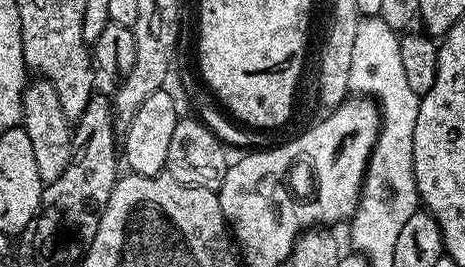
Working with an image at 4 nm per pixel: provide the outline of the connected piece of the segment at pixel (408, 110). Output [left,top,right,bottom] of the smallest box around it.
[349,17,420,251]

